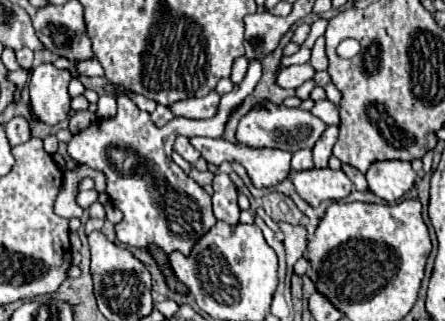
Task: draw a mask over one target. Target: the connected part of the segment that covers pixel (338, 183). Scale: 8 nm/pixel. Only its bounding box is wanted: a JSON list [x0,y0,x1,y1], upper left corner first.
[291,169,353,207]

